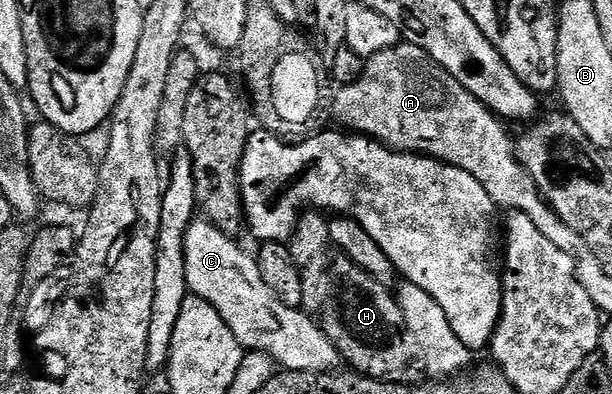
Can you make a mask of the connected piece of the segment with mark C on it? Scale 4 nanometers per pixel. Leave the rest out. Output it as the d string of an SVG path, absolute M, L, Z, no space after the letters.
M196 220L188 227L184 267L189 291L212 305L245 351L266 352L286 370L328 372L341 365L338 348L326 336L323 325L307 318L303 309L286 305L262 280L259 261L211 222Z

